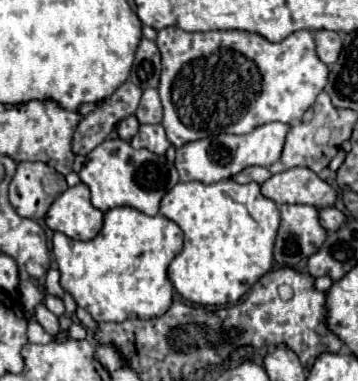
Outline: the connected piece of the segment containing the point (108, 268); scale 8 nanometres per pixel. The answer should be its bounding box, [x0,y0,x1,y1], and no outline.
[53,207,183,323]

